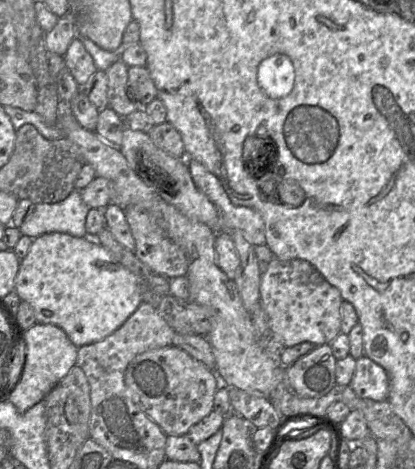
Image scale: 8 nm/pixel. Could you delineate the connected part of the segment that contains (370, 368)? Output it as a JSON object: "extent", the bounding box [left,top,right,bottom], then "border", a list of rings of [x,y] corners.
{"extent":[351,356,389,401],"border":[[[367,356],[356,360],[351,389],[360,398],[388,401],[389,377],[385,369]]]}

